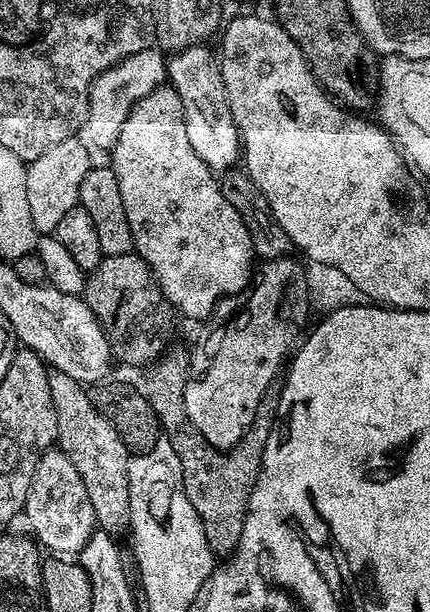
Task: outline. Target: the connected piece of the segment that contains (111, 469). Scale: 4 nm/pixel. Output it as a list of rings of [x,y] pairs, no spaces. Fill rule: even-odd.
[[[53,369],[49,375],[51,399],[55,403],[57,440],[61,452],[71,459],[83,487],[87,487],[87,499],[91,499],[91,511],[95,511],[97,529],[102,533],[121,539],[130,532],[131,491],[129,490],[129,463],[131,450],[119,439],[115,427],[91,403],[86,386],[71,379],[63,371]]]

